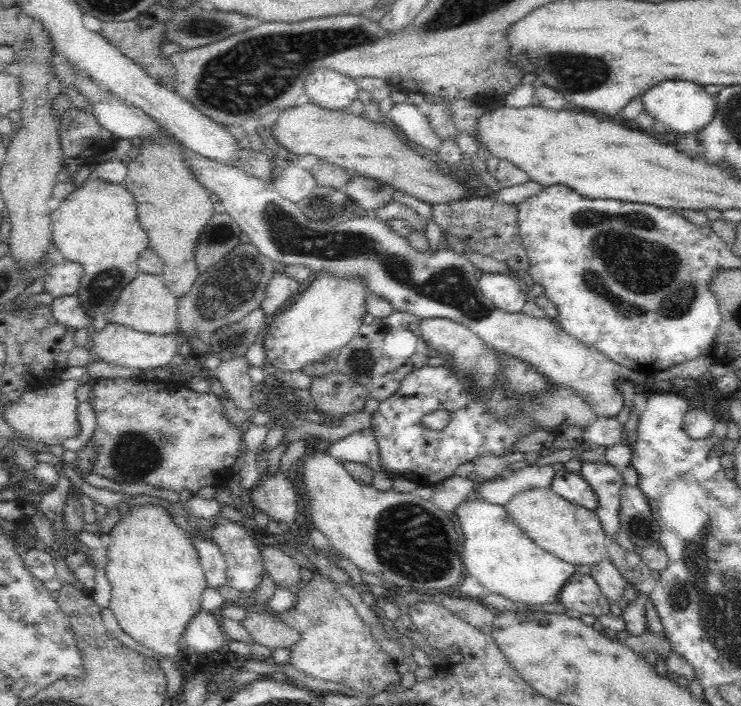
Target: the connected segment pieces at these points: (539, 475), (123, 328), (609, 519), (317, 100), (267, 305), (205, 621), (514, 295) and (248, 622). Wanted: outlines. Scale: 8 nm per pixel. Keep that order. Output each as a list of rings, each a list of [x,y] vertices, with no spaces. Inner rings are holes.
[[[534,462],[523,468],[514,469],[508,477],[495,477],[478,483],[475,487],[475,496],[494,504],[505,505],[514,496],[526,490],[549,488],[554,474],[551,465],[538,466]]]
[[[109,322],[104,330],[92,333],[91,349],[96,359],[148,372],[152,369],[166,367],[174,356],[178,355],[181,345],[175,337],[173,333],[154,335],[152,333],[137,331],[126,325]]]
[[[582,461],[580,474],[596,497],[593,511],[598,515],[607,542],[614,542],[619,530],[621,489],[625,486],[620,470],[604,462],[594,464]]]
[[[327,68],[314,70],[305,84],[309,102],[324,110],[348,109],[356,100],[358,90],[353,78]]]
[[[285,272],[274,273],[265,288],[265,297],[259,306],[270,318],[282,306],[288,305],[298,295],[304,285],[292,280]]]
[[[201,610],[183,634],[187,652],[209,653],[226,645],[227,636],[217,613]]]
[[[485,272],[479,279],[482,294],[496,307],[506,312],[521,312],[525,292],[511,273]]]
[[[247,612],[240,625],[250,634],[253,642],[270,649],[288,648],[300,638],[300,633],[280,623],[271,612]]]

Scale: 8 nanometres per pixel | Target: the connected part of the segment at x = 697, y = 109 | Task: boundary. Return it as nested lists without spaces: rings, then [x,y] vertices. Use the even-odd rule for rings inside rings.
[[[661,80],[652,85],[641,94],[644,111],[654,117],[670,132],[696,132],[709,120],[712,120],[716,112],[714,96],[706,93],[704,85],[693,83],[689,80]]]

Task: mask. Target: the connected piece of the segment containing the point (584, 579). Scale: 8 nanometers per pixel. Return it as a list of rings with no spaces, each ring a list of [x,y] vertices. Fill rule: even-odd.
[[[574,573],[557,592],[555,600],[567,610],[598,617],[609,614],[608,601],[601,596],[597,584],[590,575]]]

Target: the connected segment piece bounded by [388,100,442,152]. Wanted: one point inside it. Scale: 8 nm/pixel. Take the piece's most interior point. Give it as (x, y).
(411, 120)

